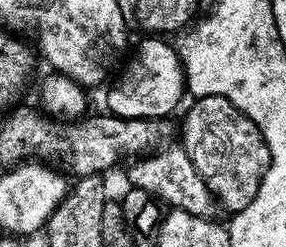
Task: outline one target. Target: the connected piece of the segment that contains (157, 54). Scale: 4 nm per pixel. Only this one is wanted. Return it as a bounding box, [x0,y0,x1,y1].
[106,36,186,120]

